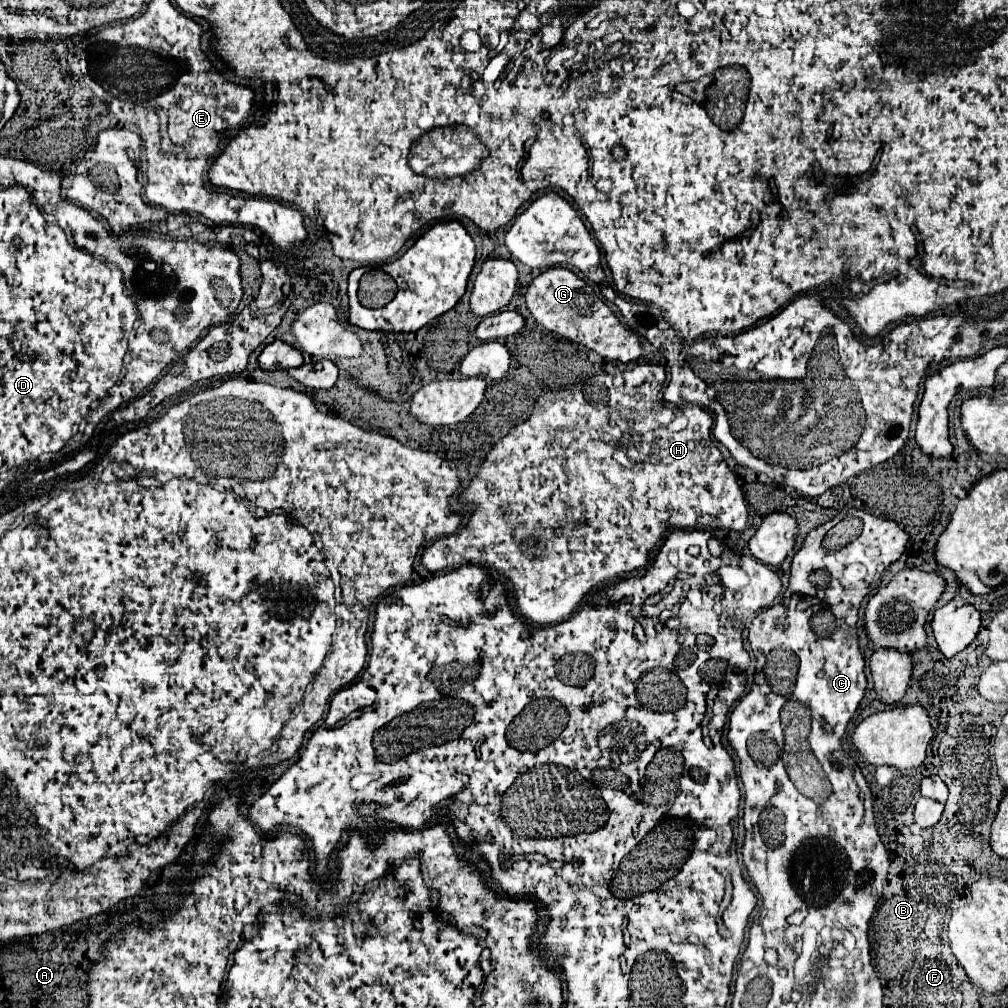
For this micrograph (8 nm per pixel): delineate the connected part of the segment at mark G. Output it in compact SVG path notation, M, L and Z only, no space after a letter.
M552 267L542 271L530 281L524 299L532 317L538 321L538 325L546 327L548 331L574 343L580 343L596 351L604 359L628 363L640 357L638 337L618 321L618 317L602 301L594 287L588 281L580 279L574 271L566 267Z

